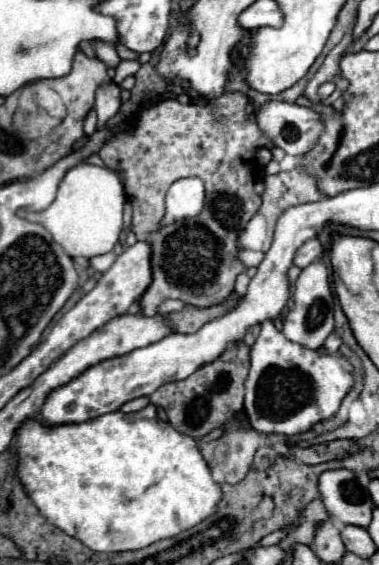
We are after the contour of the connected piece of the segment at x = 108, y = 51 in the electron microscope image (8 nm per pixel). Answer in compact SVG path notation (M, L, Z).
M95 39L95 41L91 41L91 45L93 45L95 55L97 55L107 67L117 67L121 62L119 55L117 55L117 51L115 51L115 47L113 47L111 43L105 43L105 41Z

